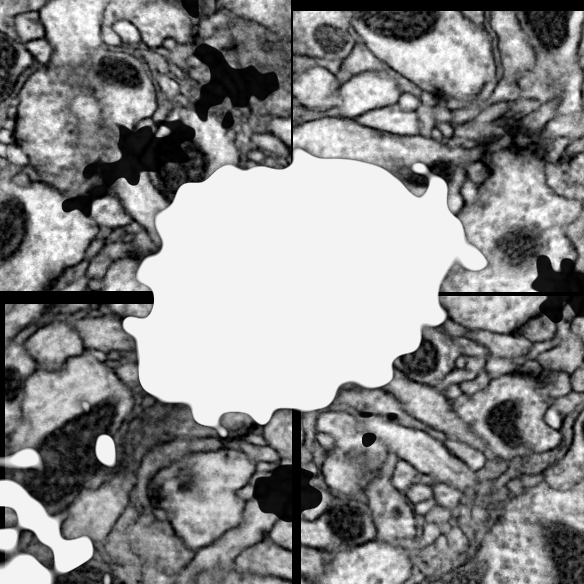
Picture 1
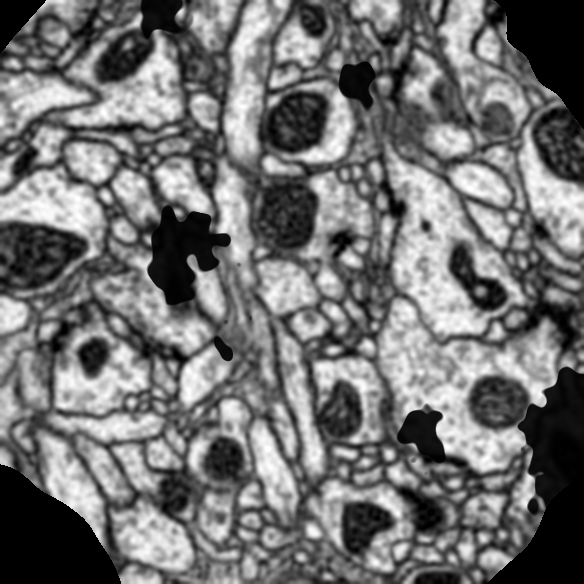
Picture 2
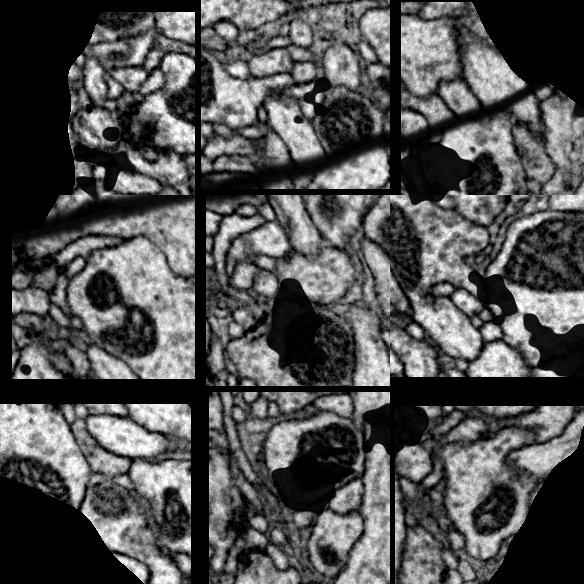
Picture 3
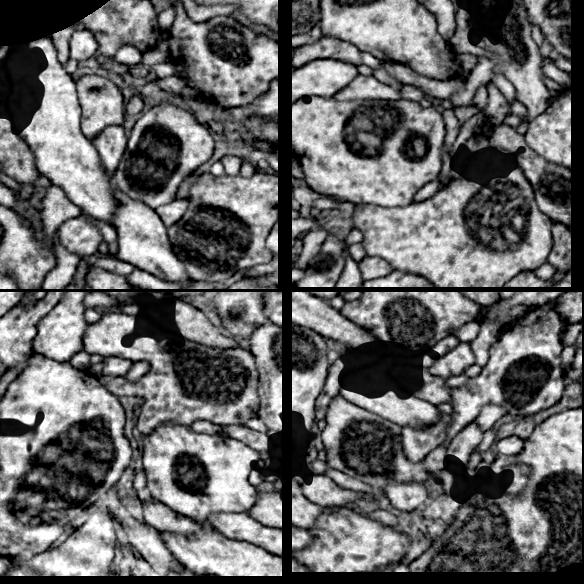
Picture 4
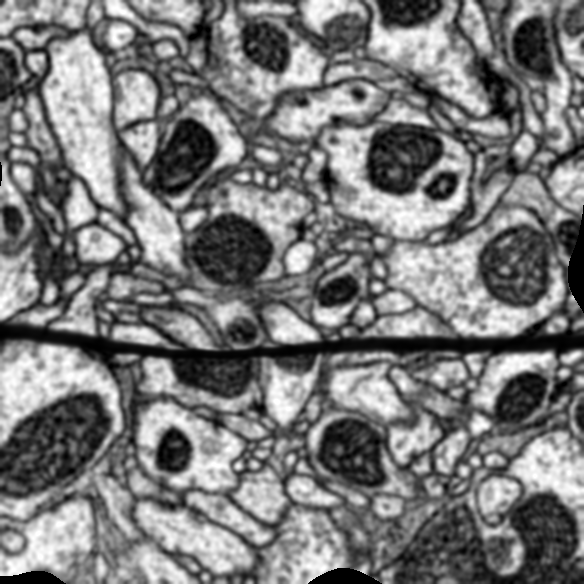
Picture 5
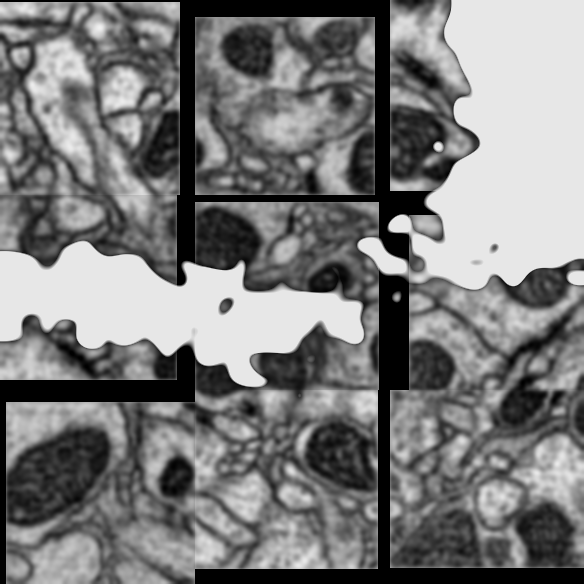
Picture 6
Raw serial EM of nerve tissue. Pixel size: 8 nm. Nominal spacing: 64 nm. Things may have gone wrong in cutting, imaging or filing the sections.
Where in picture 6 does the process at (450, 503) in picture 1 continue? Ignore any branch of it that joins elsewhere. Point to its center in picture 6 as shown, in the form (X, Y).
(451, 454)

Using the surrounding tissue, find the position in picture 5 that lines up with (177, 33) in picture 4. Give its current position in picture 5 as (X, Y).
(219, 33)

